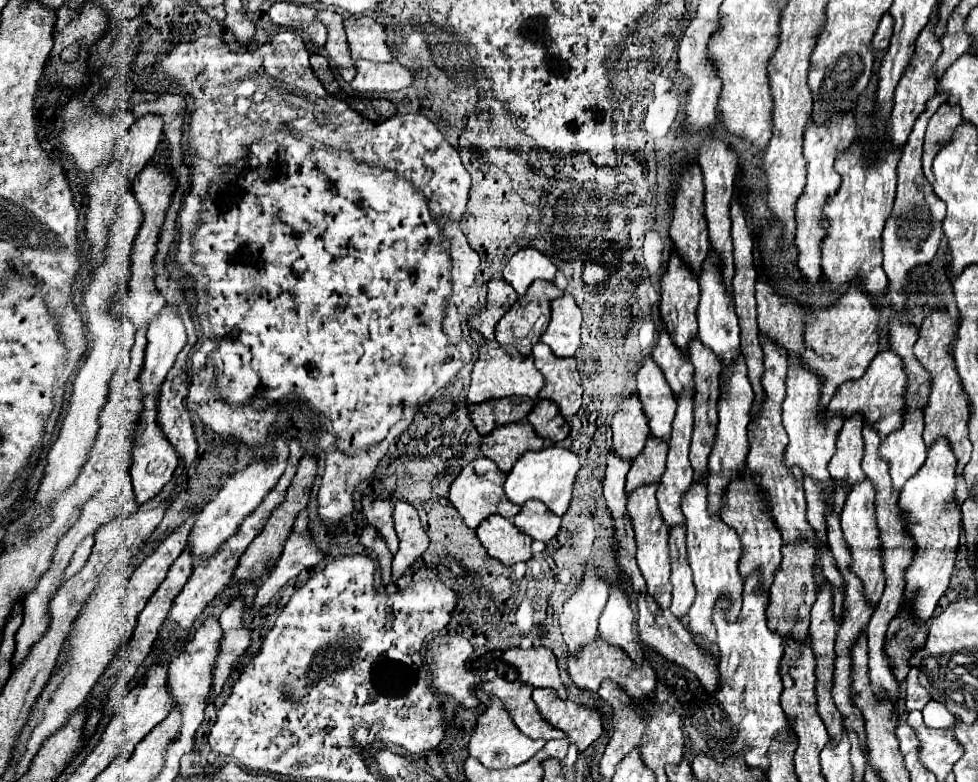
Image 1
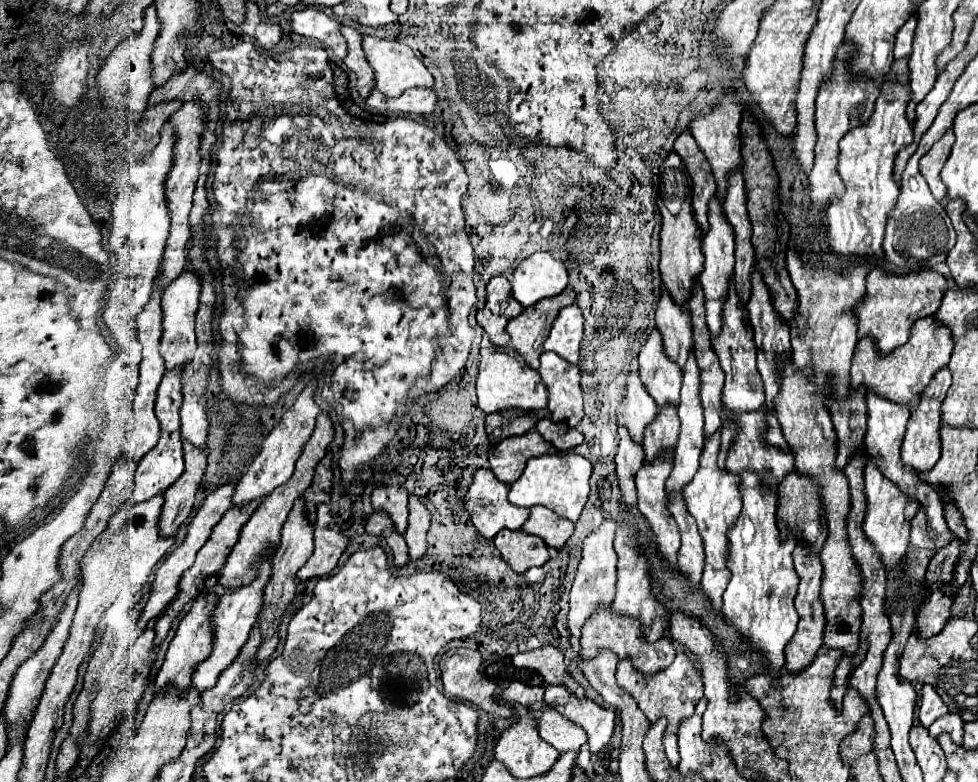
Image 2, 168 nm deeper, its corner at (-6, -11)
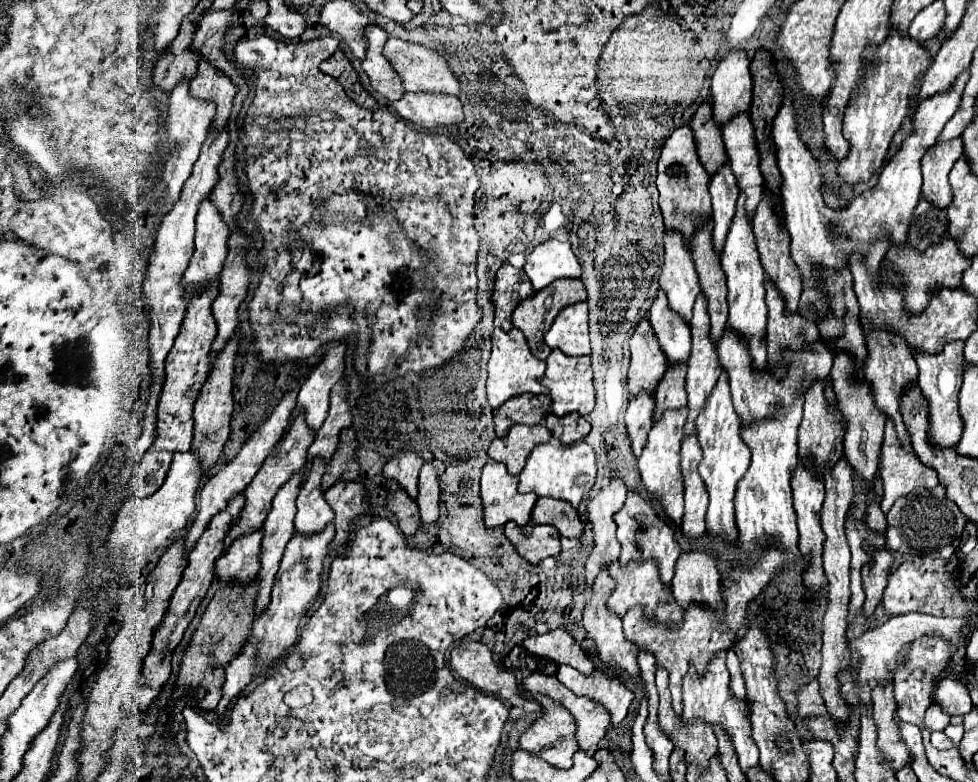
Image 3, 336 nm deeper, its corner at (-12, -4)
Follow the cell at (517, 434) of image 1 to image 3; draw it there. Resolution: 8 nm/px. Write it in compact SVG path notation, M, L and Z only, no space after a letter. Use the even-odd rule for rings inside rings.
M513 425L507 437L497 437L489 447L493 461L505 463L511 475L519 475L535 445L547 443L551 433L545 425Z

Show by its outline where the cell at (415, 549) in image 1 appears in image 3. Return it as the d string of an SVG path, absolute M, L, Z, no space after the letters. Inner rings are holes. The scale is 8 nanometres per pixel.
M423 465L419 475L417 505L421 511L421 525L435 523L439 517L439 485L433 465Z

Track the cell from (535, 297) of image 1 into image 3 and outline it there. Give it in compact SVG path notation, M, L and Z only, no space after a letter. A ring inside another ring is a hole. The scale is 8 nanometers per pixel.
M557 279L557 281L553 281L549 287L537 291L533 297L529 297L529 299L523 301L521 305L517 305L517 309L513 311L511 321L513 321L513 325L515 325L517 329L523 331L523 335L525 335L529 347L531 347L531 353L533 353L537 359L547 359L549 353L551 353L551 349L545 345L543 337L545 337L545 333L549 331L551 323L555 321L557 313L559 313L563 307L567 307L567 305L571 305L571 303L577 303L577 301L585 301L585 299L587 299L587 291L585 291L585 285L583 285L579 279Z

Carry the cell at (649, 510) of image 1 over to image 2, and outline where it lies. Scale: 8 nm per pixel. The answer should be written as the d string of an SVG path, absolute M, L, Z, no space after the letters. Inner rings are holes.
M665 450L661 452L655 460L645 462L641 466L641 470L635 474L635 486L637 486L637 506L643 512L643 516L649 520L651 530L655 532L655 538L659 542L659 550L663 554L665 560L669 560L671 566L677 566L677 550L679 550L679 530L675 524L675 518L671 516L669 508L667 508L667 494L665 494L665 480L671 474L673 468L673 450Z

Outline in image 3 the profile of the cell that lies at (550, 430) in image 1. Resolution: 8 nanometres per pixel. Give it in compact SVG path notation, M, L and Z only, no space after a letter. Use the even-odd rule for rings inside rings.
M549 413L545 417L545 421L547 421L547 427L553 433L553 437L557 437L563 445L571 445L571 443L583 439L591 431L589 421L583 417L577 417L575 413L569 417L557 417L557 415Z

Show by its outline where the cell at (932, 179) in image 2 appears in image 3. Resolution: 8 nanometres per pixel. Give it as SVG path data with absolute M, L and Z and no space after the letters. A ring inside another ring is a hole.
M957 137L933 145L921 159L923 197L943 209L949 207L949 201L953 197L947 175L959 157L961 157L961 139Z

